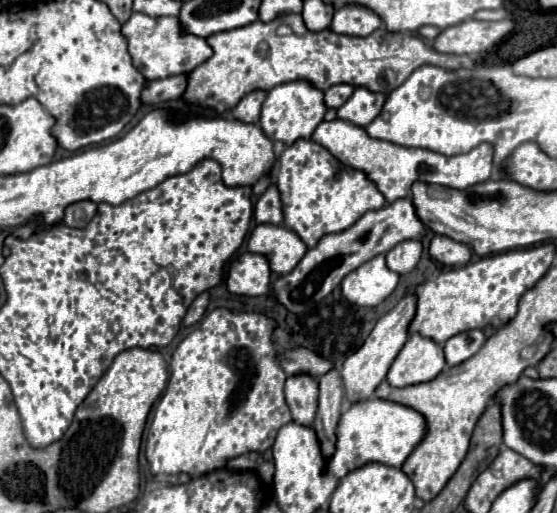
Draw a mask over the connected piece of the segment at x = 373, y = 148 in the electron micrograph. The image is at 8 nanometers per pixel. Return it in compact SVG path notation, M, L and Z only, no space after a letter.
M335 118L331 122L321 122L317 126L317 130L313 132L313 140L319 142L321 146L325 146L345 166L365 172L365 176L371 182L375 182L377 190L385 196L385 200L389 204L399 198L409 196L411 184L415 180L465 190L477 182L489 180L491 172L493 172L493 146L487 142L479 144L477 148L473 148L467 154L445 156L445 154L439 154L433 150L425 150L425 148L405 148L405 146L399 146L393 142L369 138L369 134L361 126L339 120L339 118Z

